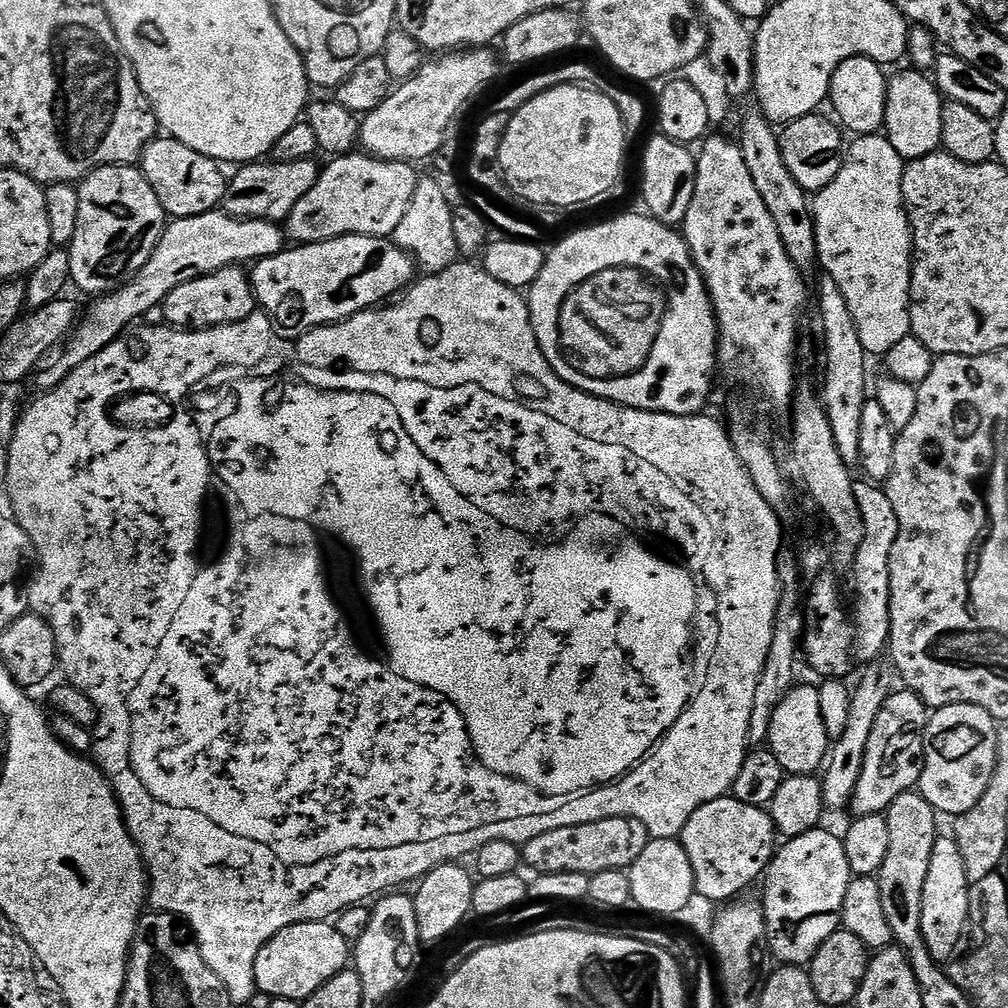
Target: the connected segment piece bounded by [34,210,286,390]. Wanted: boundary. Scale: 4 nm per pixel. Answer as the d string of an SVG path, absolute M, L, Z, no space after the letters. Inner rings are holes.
M223 210L198 214L181 220L173 219L165 227L162 238L150 254L150 262L138 270L138 274L128 284L123 284L115 292L93 299L88 313L72 329L59 350L53 350L36 363L34 381L40 390L57 388L82 362L94 358L106 346L120 339L151 308L159 309L166 294L182 282L193 280L214 270L233 266L248 266L253 262L270 258L286 248L286 232L275 220L243 220Z

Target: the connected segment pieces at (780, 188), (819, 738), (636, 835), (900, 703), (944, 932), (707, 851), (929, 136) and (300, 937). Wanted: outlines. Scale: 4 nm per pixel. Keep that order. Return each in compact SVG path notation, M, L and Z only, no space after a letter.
M753 110L745 114L740 124L738 143L742 158L750 170L750 178L754 178L754 186L758 194L762 194L762 202L766 202L766 210L770 210L770 218L774 218L774 226L778 226L778 238L782 238L786 254L802 277L810 277L811 272L818 268L810 196L802 186L798 186L798 182L794 182L794 174L786 170L777 129L759 111Z
M797 683L778 702L770 718L767 747L777 756L785 773L811 776L821 771L830 747L822 710L818 706L818 687L815 683Z
M602 818L598 822L586 822L578 826L558 826L558 830L546 830L546 834L538 834L522 845L522 860L525 865L537 868L543 874L582 874L593 876L602 870L627 870L642 850L646 850L650 837L646 826L638 822L638 818Z
M899 691L889 695L874 722L874 730L870 730L862 774L850 805L853 817L879 816L887 812L890 802L894 802L898 794L913 791L919 785L920 769L924 766L924 728L928 725L930 709L916 693Z
M940 834L934 842L934 854L930 854L930 871L926 874L926 887L922 889L922 938L926 938L926 946L936 961L948 962L957 955L956 947L964 936L967 924L970 924L970 881L966 874L966 862L962 862L962 850L958 850L955 835Z
M731 794L719 796L716 800L706 802L706 806L694 810L678 839L684 845L686 858L690 858L690 866L694 870L695 895L699 899L701 896L704 900L720 900L719 902L731 902L747 893L744 891L767 872L768 864L778 847L778 833L771 811L758 805L747 805Z
M920 70L907 71L898 73L896 77L893 75L888 81L882 129L890 146L894 146L894 150L898 150L898 154L906 162L928 156L941 147L942 110L946 103L931 75Z
M311 920L290 926L266 946L254 960L254 974L256 975L256 986L259 991L264 992L278 1000L305 1001L330 978L334 978L339 972L345 971L350 964L350 942L338 934L335 923L323 920Z

